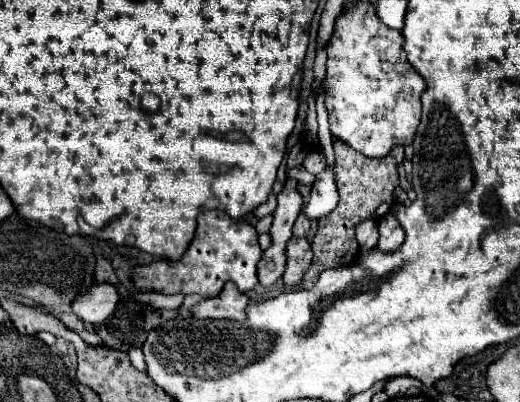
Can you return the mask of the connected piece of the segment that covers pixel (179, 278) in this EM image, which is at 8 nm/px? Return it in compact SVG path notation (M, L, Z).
M206 211L198 215L196 237L190 243L186 255L182 255L182 259L178 261L162 259L152 265L138 267L134 269L132 279L140 289L154 289L166 295L200 293L204 297L216 297L226 281L234 281L242 293L248 293L258 283L256 265L260 259L262 259L262 249L258 245L258 233L250 223L236 221L224 211Z

